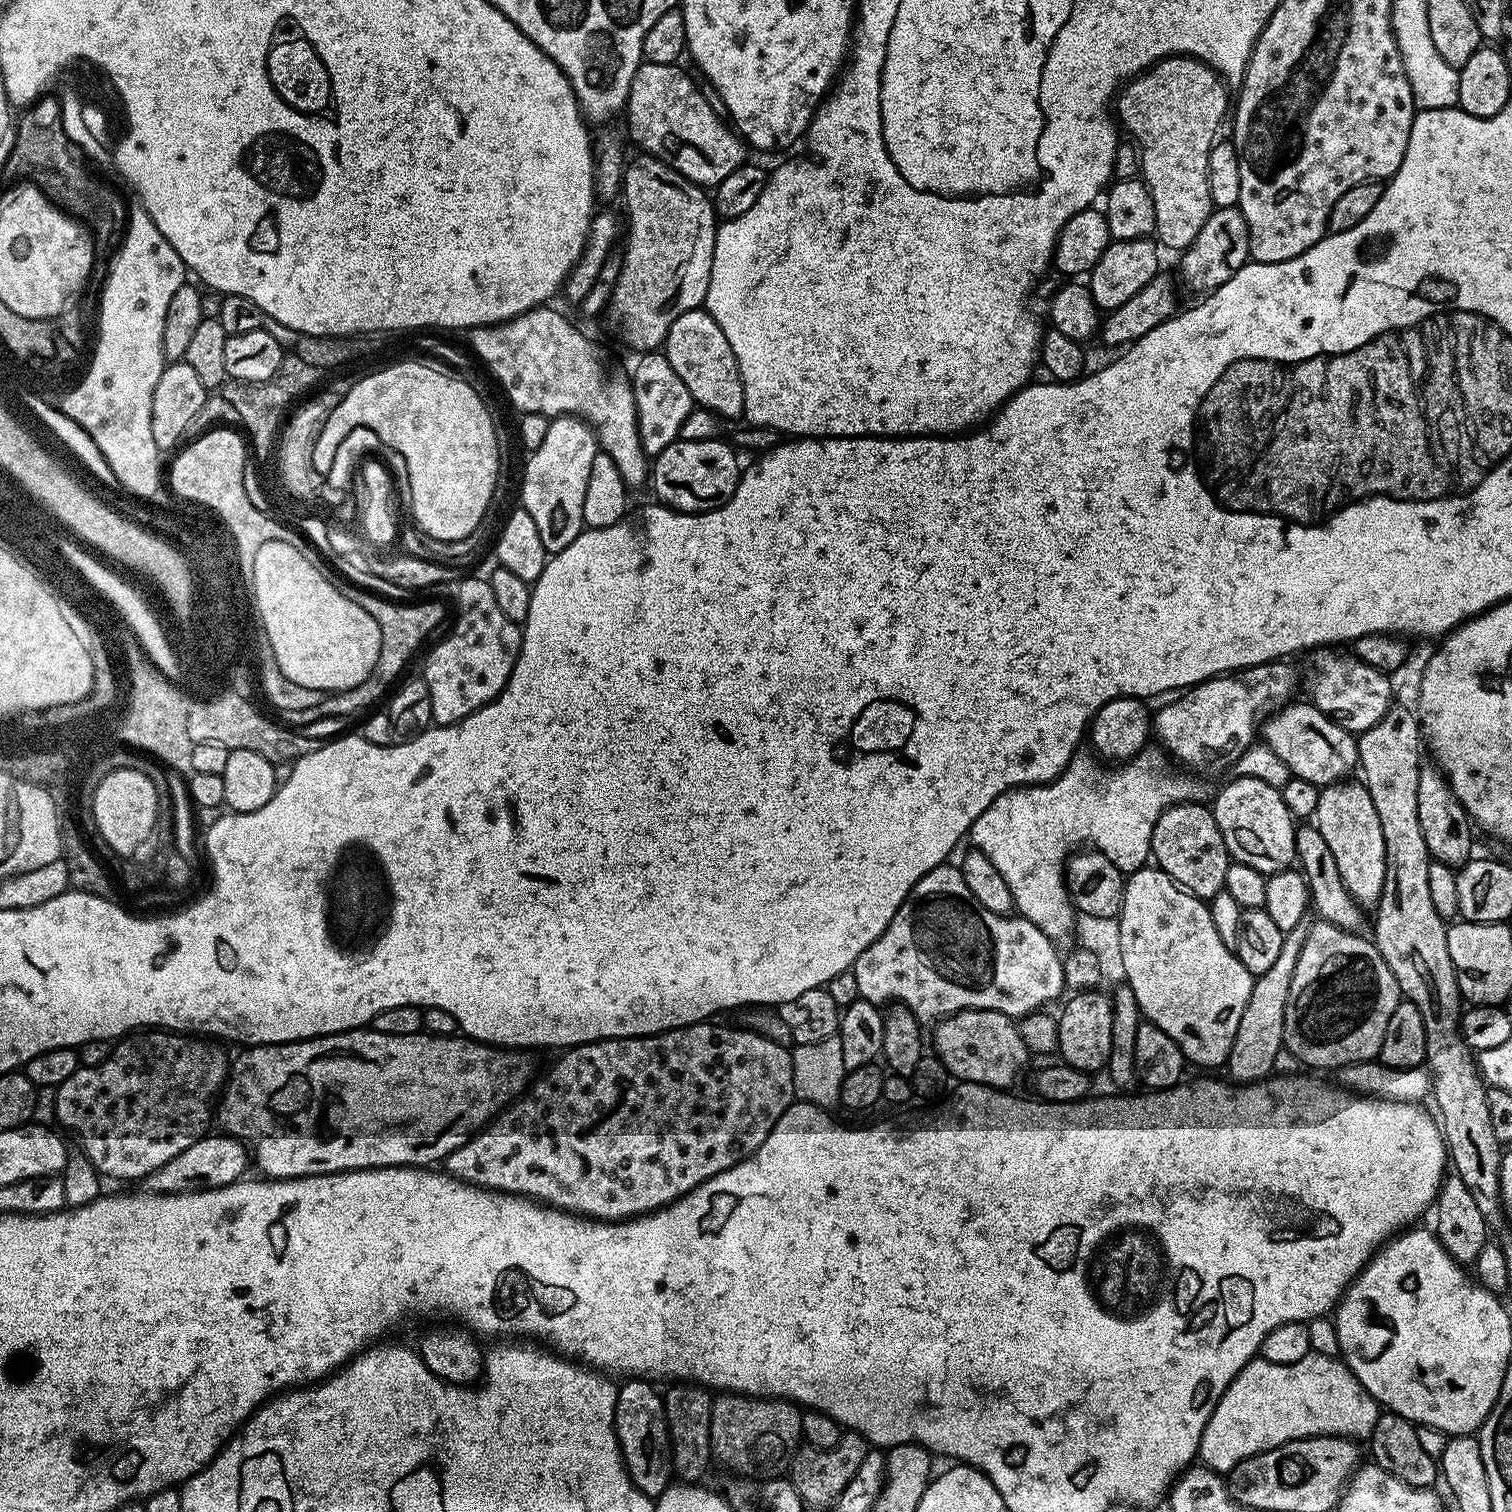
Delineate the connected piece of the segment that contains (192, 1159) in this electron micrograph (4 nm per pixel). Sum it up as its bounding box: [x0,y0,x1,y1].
[146,1134,250,1192]

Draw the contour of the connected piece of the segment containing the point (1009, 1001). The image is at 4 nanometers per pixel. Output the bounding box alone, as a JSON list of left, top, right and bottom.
[850,862,1066,1026]

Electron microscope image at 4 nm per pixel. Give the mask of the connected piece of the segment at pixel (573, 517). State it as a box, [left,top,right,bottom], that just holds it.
[519,416,598,554]

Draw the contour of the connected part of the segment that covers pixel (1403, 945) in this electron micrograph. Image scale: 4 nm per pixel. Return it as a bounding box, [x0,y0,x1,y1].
[1356,702,1506,1226]

